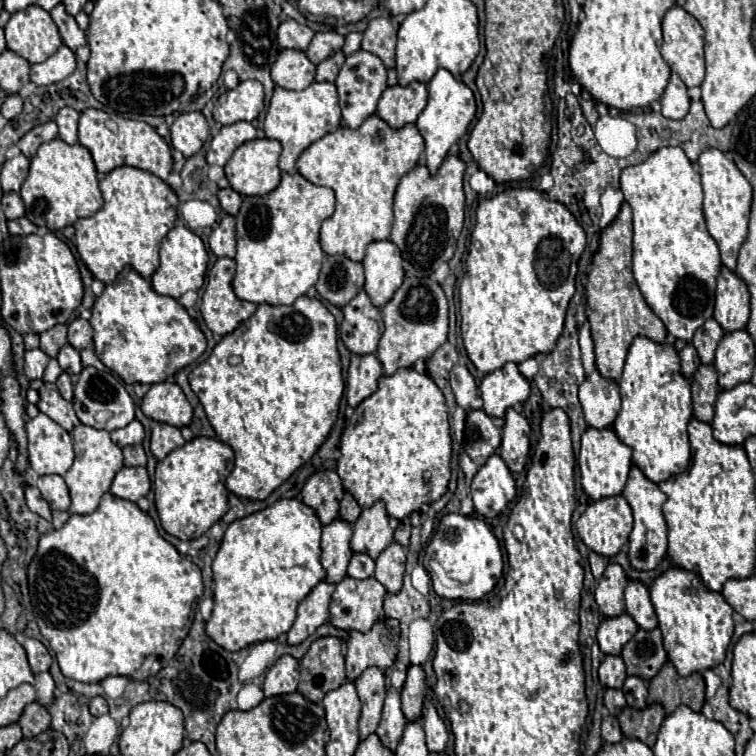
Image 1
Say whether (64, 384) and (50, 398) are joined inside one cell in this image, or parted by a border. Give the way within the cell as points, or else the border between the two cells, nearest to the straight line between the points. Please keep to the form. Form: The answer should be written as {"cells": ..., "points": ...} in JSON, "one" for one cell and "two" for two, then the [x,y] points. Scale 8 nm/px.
{"cells":"two","points":[[56,383],[57,388],[59,389],[59,394],[61,394],[61,396],[65,400],[72,402]]}

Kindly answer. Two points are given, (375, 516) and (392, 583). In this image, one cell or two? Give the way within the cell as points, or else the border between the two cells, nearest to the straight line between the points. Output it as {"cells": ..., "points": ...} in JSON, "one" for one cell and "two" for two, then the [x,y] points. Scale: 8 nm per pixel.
{"cells":"two","points":[[376,561],[376,559],[379,557],[379,554],[381,554],[381,552],[383,552],[383,550],[385,550],[387,546],[390,546],[394,541]]}

